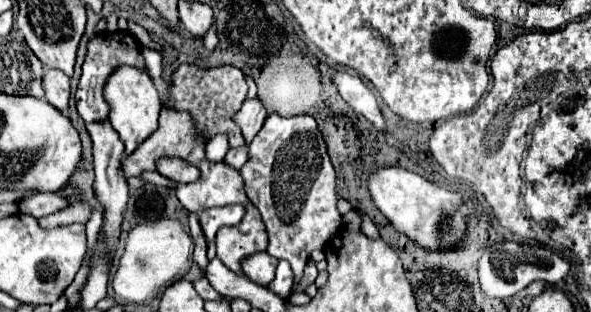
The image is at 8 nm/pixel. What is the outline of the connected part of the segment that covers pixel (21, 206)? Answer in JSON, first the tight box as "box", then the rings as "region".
{"box":[18,193,68,217],"region":[[[38,193],[38,195],[18,203],[18,211],[32,215],[32,217],[44,217],[44,215],[50,215],[64,207],[68,207],[64,197],[58,197],[56,193]]]}

